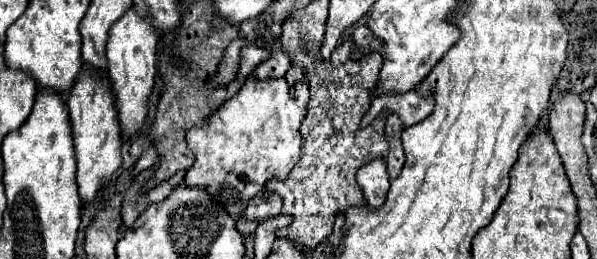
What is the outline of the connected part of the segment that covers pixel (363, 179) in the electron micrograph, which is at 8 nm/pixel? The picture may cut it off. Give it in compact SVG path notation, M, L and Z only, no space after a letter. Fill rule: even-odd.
M381 158L371 160L363 168L359 168L357 182L361 186L365 202L371 208L379 208L385 202L385 196L389 190L389 176L387 176L385 162Z

